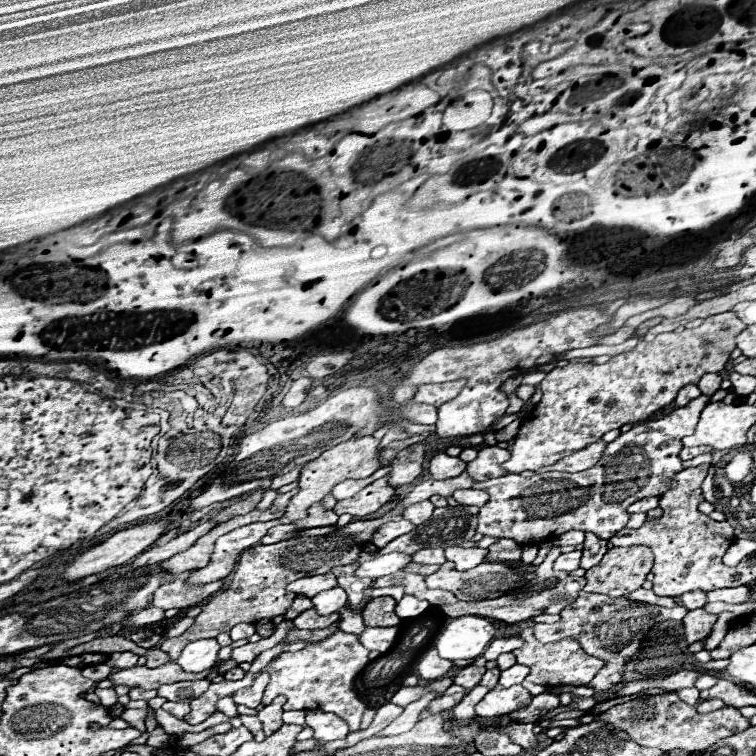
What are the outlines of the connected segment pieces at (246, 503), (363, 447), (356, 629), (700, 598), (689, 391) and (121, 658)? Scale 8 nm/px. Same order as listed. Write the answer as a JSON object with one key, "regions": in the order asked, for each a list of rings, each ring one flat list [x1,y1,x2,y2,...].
{"regions":[[[258,489,258,491,254,491,252,495,248,495,248,497,244,497,244,499,236,501,236,503,232,503,230,507,222,509,222,511,216,515,216,521,218,521,218,523,224,523,224,521,228,521,228,519,232,519,232,517,236,517,236,515,244,515,244,513,252,511,252,509,260,503,262,493,264,493,264,489]],[[422,433,422,435,410,435,408,439,402,439,402,441,392,441,388,447,380,447,380,441,372,435,364,435,364,437,352,437,328,451,324,451,318,459,310,461,304,465,302,473,300,473,300,479,298,479,298,487,300,491,290,499,288,503,288,511,284,517,280,517,280,523,294,523,298,519,304,519,306,517,306,511,310,505,318,503,326,493,330,493,330,489,344,481,344,479,364,479,364,477,370,477,376,469,380,467,386,467,392,463,392,459,396,457,398,451,414,445,414,443,422,443,424,439,428,437,428,433]],[[344,607,338,615,340,615,338,629,346,631,346,633,354,633,354,635,360,635,360,633,364,631,364,621,362,621,360,613,352,613,352,611,348,611,348,609]],[[692,591,692,593,686,593,680,597,680,603,692,611,692,609,700,609,706,605,706,593,704,591]],[[686,385,686,387,682,387,682,389,678,391,678,397,676,397,676,405,678,405,678,407,682,407,682,405,686,405,688,401,696,399,698,395,700,395,700,389,698,389,696,385]],[[120,653,114,659,114,667,116,669,130,669,130,667,136,665,136,661,138,661,138,655,134,655,134,653]]]}

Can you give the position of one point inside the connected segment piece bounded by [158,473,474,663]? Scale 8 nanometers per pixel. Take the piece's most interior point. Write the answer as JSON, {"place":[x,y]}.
{"place":[256,591]}

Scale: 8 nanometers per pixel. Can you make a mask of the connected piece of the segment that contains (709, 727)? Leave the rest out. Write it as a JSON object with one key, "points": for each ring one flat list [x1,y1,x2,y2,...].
{"points":[[660,693,650,697,636,697,610,707,608,711,594,717,594,721,604,721,614,729,624,731,632,741,642,747,658,747,664,753,682,749,686,753,704,753,716,741,748,729,748,719,740,715,736,707,722,707,712,713,698,713,694,705,678,699,676,693]]}

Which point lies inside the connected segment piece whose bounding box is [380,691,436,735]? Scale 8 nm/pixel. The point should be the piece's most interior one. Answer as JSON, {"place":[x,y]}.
{"place":[409,718]}

